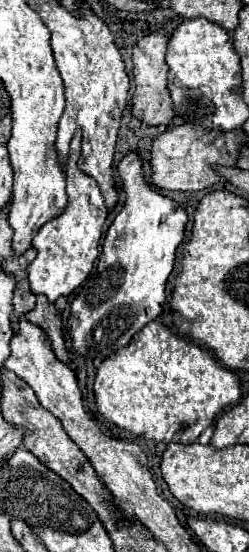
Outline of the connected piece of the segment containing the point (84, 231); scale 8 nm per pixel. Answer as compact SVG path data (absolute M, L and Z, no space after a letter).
M76 134L70 144L70 158L66 164L68 180L68 206L62 216L46 222L40 232L34 236L32 246L38 250L36 260L28 268L28 278L32 286L32 294L42 294L54 304L60 296L70 296L92 272L94 260L98 258L98 246L102 238L102 226L106 220L106 202L98 184L78 170L78 152L80 152L80 136Z

